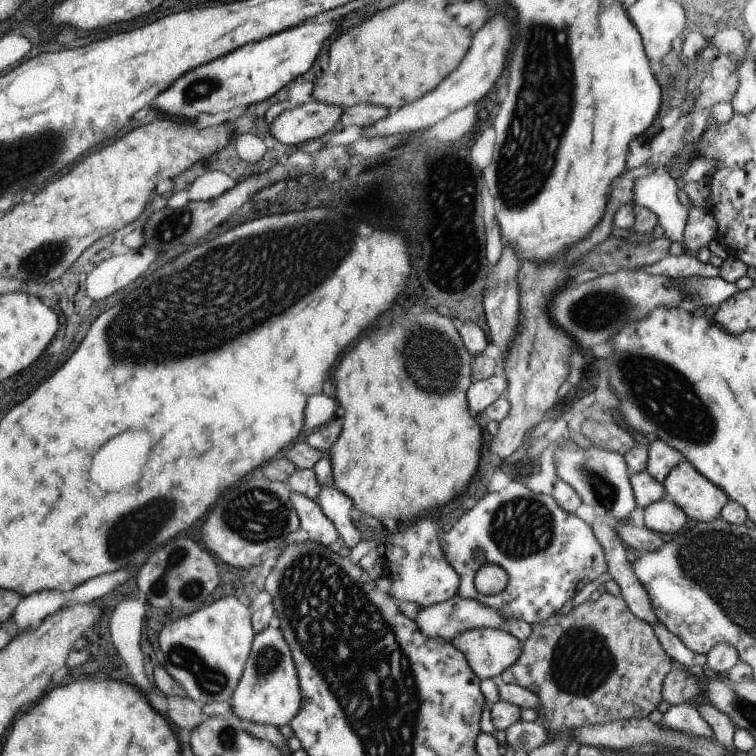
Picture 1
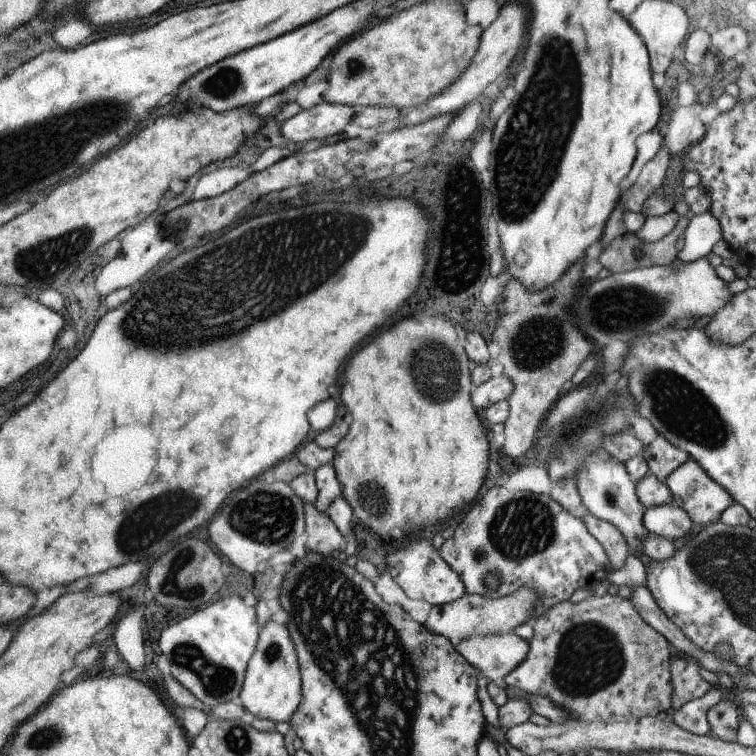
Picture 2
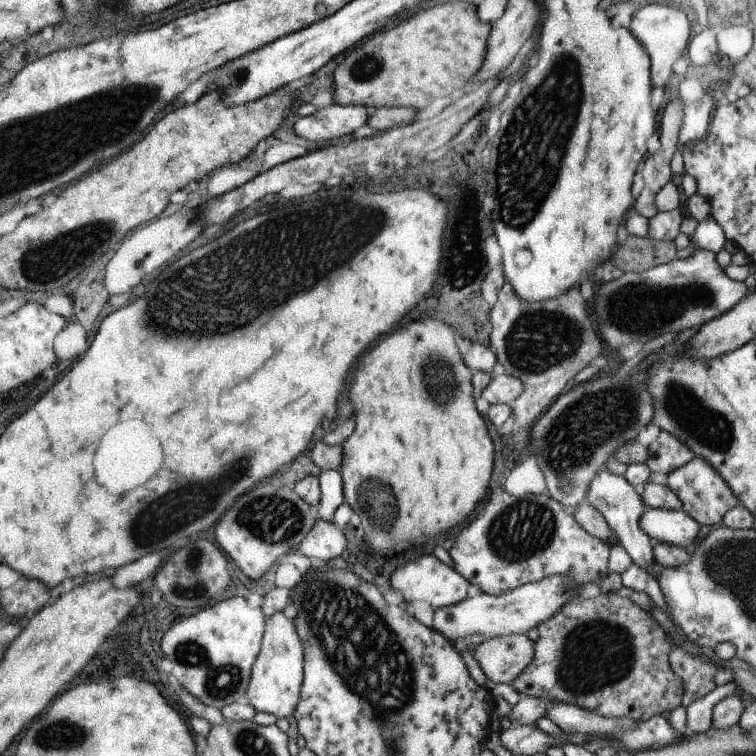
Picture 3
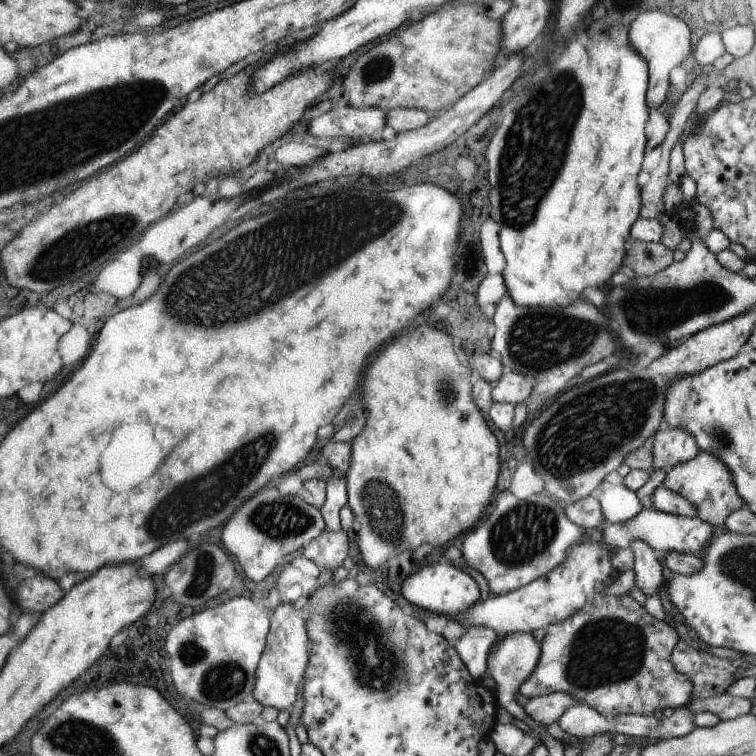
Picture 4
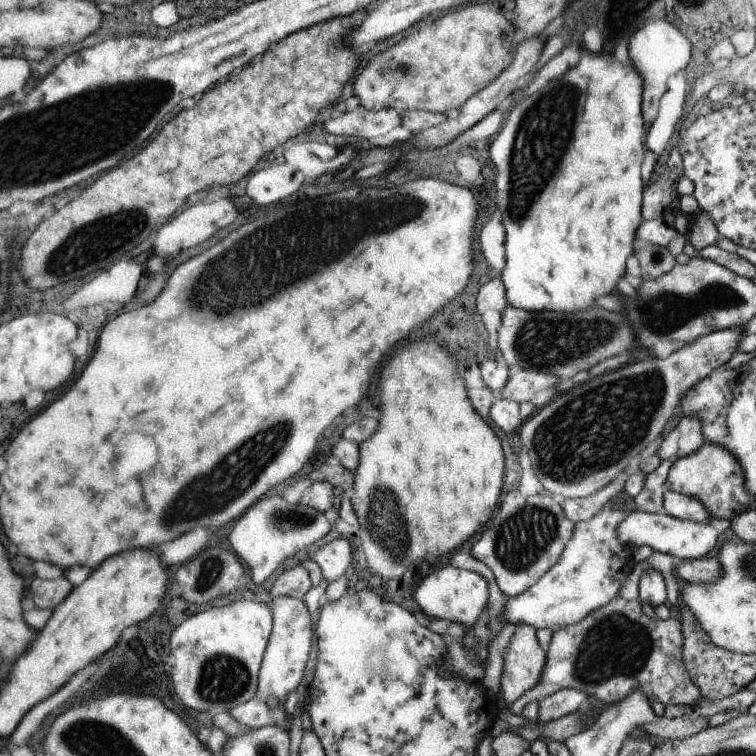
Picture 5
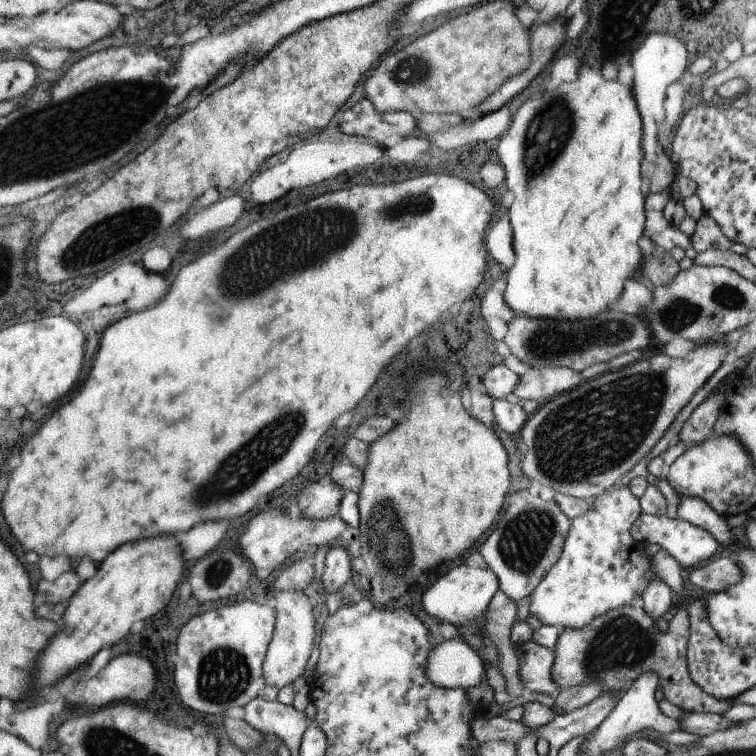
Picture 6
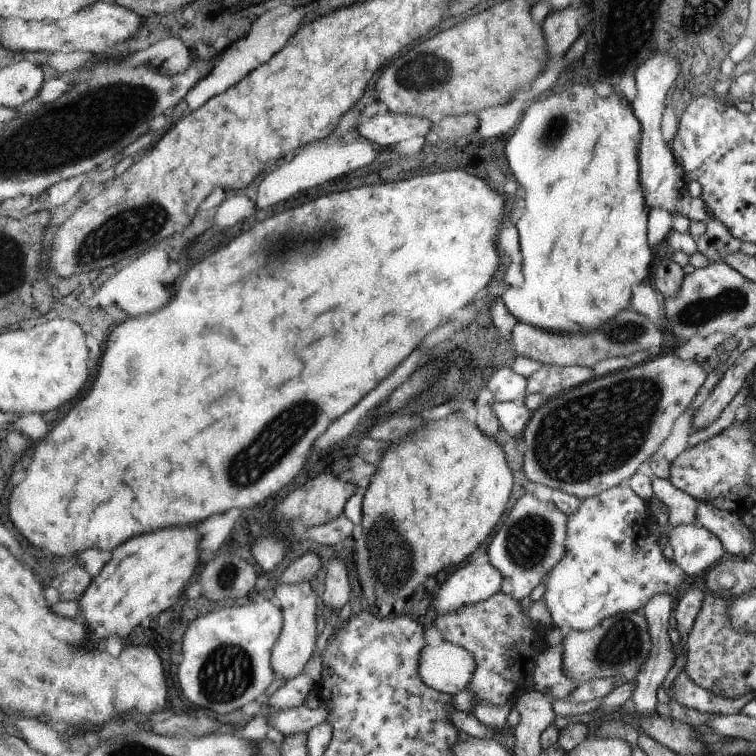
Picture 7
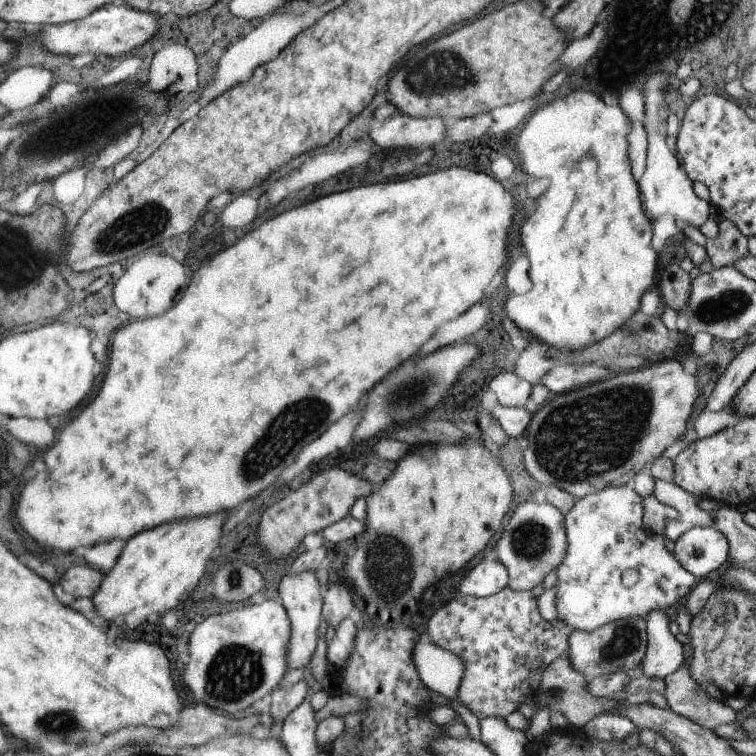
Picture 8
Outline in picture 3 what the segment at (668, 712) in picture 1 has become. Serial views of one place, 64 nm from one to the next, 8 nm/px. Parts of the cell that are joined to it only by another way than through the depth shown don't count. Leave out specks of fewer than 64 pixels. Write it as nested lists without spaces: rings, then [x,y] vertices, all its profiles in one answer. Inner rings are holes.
[[[733,682],[725,684],[725,686],[715,686],[709,694],[705,694],[703,698],[691,702],[685,708],[685,736],[697,736],[697,734],[707,734],[711,730],[711,714],[713,714],[713,706],[717,702],[721,702],[723,698],[729,696],[741,696],[739,690],[735,688]]]

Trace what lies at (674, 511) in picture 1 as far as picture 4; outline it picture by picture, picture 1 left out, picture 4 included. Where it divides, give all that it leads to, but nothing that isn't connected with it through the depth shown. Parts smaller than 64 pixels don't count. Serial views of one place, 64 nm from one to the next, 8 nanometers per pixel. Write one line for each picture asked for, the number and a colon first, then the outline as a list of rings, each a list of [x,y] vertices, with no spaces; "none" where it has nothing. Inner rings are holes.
2: [[[671,504],[647,508],[643,514],[643,526],[649,534],[657,534],[667,540],[685,536],[695,528],[689,514],[683,508],[673,508]]]
3: [[[645,508],[639,518],[639,526],[643,534],[657,544],[671,546],[689,546],[693,540],[701,536],[705,530],[683,510],[663,510],[663,508]]]
4: [[[653,508],[649,510],[641,510],[633,522],[629,524],[629,528],[621,528],[621,524],[607,524],[603,528],[603,542],[609,544],[611,550],[625,550],[631,540],[643,540],[645,544],[649,544],[657,554],[661,552],[679,552],[679,554],[695,554],[697,550],[701,550],[713,536],[717,528],[711,528],[707,522],[703,522],[701,518],[685,518],[685,516],[671,516],[671,514],[663,514],[657,512]]]

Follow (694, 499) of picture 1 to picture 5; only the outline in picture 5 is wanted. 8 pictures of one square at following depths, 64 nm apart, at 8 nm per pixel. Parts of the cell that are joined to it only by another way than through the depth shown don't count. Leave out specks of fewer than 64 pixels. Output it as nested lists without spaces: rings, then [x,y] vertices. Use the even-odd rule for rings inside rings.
[[[703,444],[697,452],[675,460],[669,468],[665,488],[669,492],[695,498],[703,506],[709,520],[733,520],[751,506],[751,498],[741,488],[741,468],[733,462],[733,456],[713,444]]]

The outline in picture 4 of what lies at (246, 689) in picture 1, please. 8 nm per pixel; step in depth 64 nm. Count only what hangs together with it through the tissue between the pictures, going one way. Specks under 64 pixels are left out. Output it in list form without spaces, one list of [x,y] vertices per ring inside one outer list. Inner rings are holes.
[[[279,604],[269,618],[269,632],[265,638],[265,648],[261,652],[261,658],[255,668],[255,682],[253,682],[253,692],[251,698],[259,702],[263,708],[275,708],[277,712],[289,712],[297,692],[299,684],[303,684],[305,668],[309,662],[307,656],[307,630],[305,630],[305,620],[303,620],[305,610],[293,610],[293,604]]]

